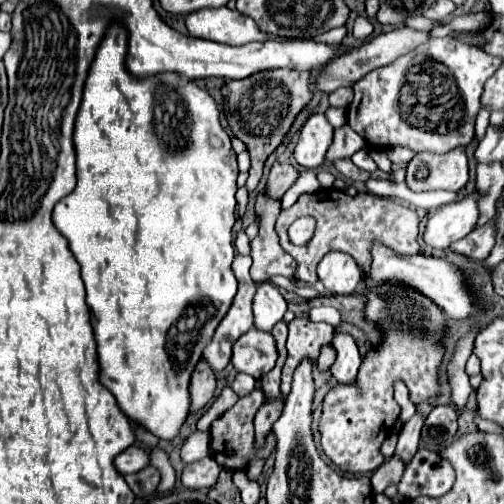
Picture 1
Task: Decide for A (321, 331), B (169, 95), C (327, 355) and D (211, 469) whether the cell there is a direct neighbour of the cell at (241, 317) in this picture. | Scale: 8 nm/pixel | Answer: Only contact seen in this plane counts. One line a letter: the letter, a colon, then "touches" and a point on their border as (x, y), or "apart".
A: apart
B: touches (229, 307)
C: apart
D: apart

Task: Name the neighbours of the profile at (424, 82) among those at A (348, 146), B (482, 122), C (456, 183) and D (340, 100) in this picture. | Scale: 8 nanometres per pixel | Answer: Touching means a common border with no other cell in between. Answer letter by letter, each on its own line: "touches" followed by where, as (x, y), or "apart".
A: touches (357, 133)
B: touches (475, 120)
C: touches (442, 152)
D: touches (352, 96)

